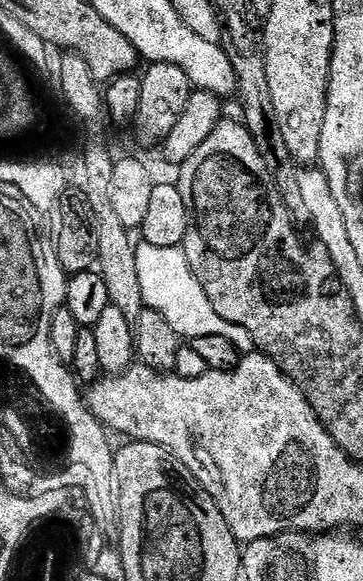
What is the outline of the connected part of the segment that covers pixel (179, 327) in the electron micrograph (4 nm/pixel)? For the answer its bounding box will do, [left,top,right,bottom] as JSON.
[135,243,256,354]

